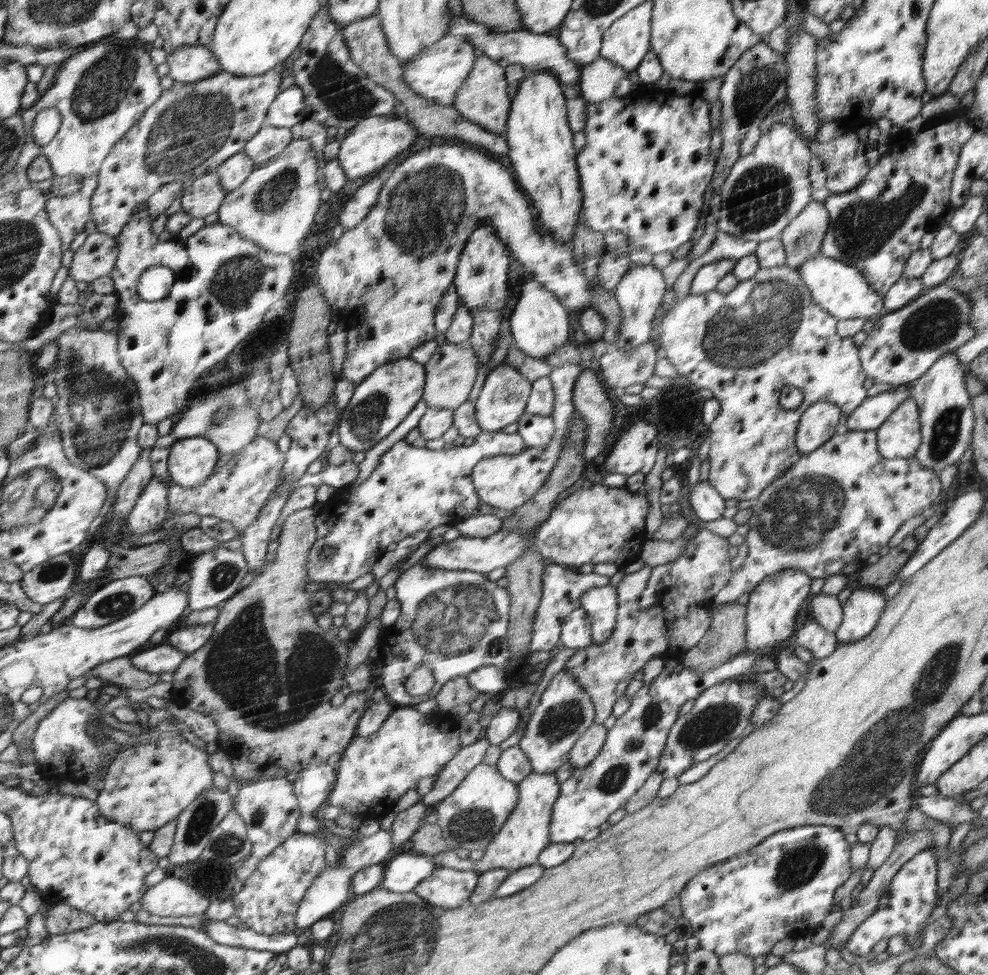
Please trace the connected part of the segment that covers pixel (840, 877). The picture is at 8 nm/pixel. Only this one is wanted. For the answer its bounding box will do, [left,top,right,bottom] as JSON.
[679,824,850,957]

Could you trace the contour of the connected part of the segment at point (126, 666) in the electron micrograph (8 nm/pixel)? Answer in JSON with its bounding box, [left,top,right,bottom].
[86,656,162,690]

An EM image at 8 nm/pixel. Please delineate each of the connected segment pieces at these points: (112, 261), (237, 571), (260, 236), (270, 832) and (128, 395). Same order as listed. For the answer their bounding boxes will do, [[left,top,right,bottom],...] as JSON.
[[69,230,120,283],[189,546,249,611],[219,137,325,254],[235,776,301,882],[55,323,146,496]]

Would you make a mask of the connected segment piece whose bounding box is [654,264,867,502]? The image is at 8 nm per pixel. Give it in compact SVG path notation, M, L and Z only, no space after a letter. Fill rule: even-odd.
M785 264L782 266L774 266L772 268L759 268L756 274L746 280L739 282L734 290L728 293L717 291L716 289L706 292L706 294L690 294L686 295L681 301L679 300L668 312L663 312L658 316L658 324L654 324L654 340L660 343L659 348L664 348L666 352L666 358L670 360L672 365L676 368L677 372L686 376L692 384L698 385L700 388L710 389L713 392L713 396L718 399L720 403L719 415L710 423L708 440L710 440L710 450L708 450L708 460L710 461L710 469L708 476L708 483L710 483L724 500L730 498L736 498L739 501L749 500L753 502L762 494L762 491L766 490L766 487L770 486L770 483L774 482L774 479L778 479L786 469L794 466L794 463L798 462L801 458L801 452L798 451L796 445L797 428L800 424L801 416L804 414L804 410L808 410L810 406L817 403L820 399L828 399L830 402L838 405L842 408L843 414L848 416L860 403L866 400L866 387L864 384L864 370L860 366L860 359L858 358L858 346L854 346L852 337L842 338L837 332L838 319L834 315L830 315L823 309L814 303L814 298L810 288L806 287L804 281L798 273L797 269L791 269ZM774 384L776 384L776 418L774 418ZM784 386L794 386L799 388L804 395L802 403L794 409L786 410L778 403L780 400L780 392Z

